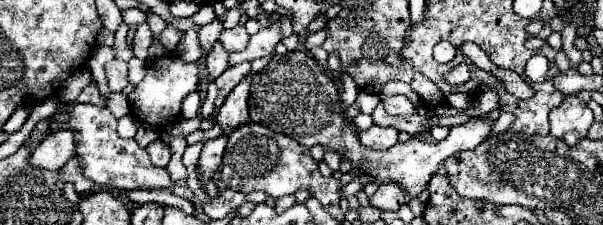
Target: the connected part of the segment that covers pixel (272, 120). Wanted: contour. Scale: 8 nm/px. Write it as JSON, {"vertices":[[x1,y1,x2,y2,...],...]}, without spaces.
{"vertices":[[287,51,285,55,273,55,261,73,253,73,251,91,249,91,249,117,253,123,265,125,277,133,283,133,305,147,321,145,325,151,337,151,341,159,351,161,353,171,373,177,375,183,397,183,407,195,417,197,429,183,431,175,437,173,439,163,447,157,475,149,481,141,487,139,493,121,483,117,473,117,465,125,451,127,447,139,439,143,425,143,417,137,411,137,405,143,397,143,391,149,367,149,357,139,357,127,351,119,345,117,345,109,339,95,339,85,331,79,329,73,305,51]]}

